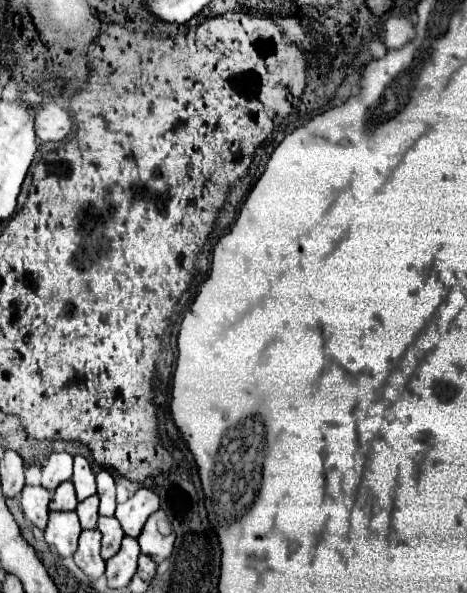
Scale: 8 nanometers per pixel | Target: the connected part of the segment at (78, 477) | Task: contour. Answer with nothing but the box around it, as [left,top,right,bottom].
[71,456,97,502]

